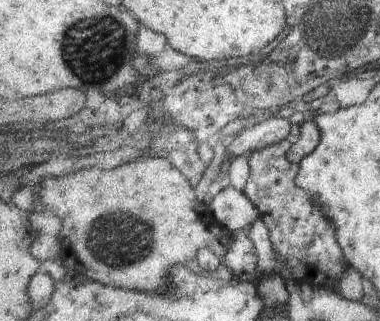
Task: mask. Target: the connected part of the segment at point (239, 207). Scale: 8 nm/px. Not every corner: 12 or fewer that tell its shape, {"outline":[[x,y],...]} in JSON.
{"outline":[[226,187],[208,199],[225,228],[247,231],[261,216],[244,192]]}

